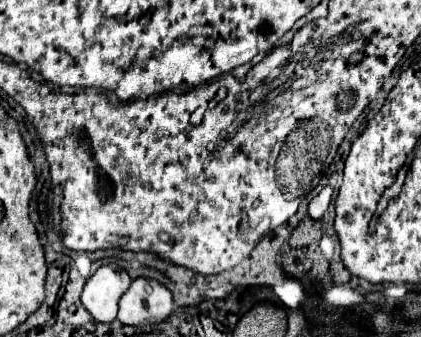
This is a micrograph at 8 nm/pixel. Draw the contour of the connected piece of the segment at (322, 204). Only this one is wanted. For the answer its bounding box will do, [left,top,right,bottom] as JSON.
[308,186,334,220]

